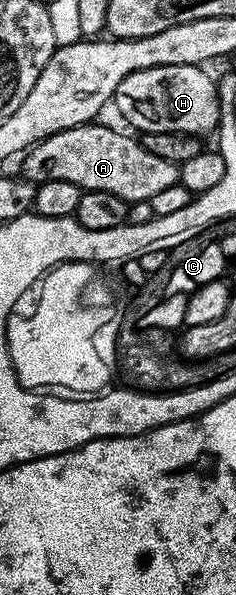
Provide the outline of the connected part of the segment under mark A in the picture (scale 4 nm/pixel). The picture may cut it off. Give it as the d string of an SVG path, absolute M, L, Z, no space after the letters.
M87 123L62 129L39 141L25 154L21 172L27 181L76 183L84 191L108 191L131 203L148 203L152 195L179 184L179 166L152 155L137 136L129 137L110 125Z

